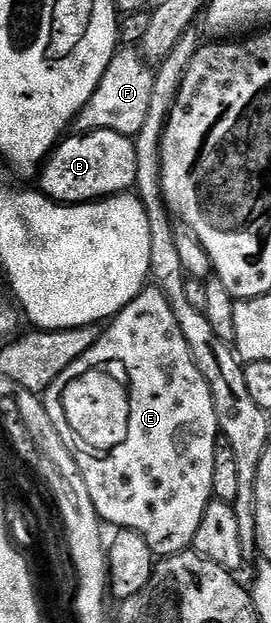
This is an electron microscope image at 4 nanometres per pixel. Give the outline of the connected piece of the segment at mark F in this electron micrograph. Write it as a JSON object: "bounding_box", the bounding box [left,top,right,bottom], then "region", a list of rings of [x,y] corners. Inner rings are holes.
{"bounding_box":[74,48,156,136],"region":[[[120,48],[110,60],[94,96],[82,108],[74,123],[77,131],[113,130],[119,134],[134,136],[142,132],[146,116],[150,112],[152,97],[156,94],[156,75],[143,54],[136,48]]]}

